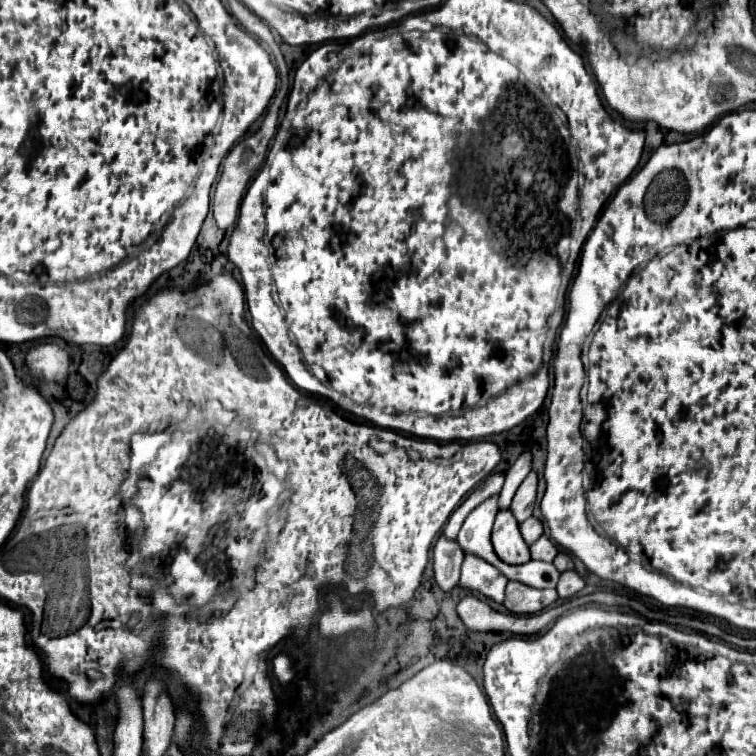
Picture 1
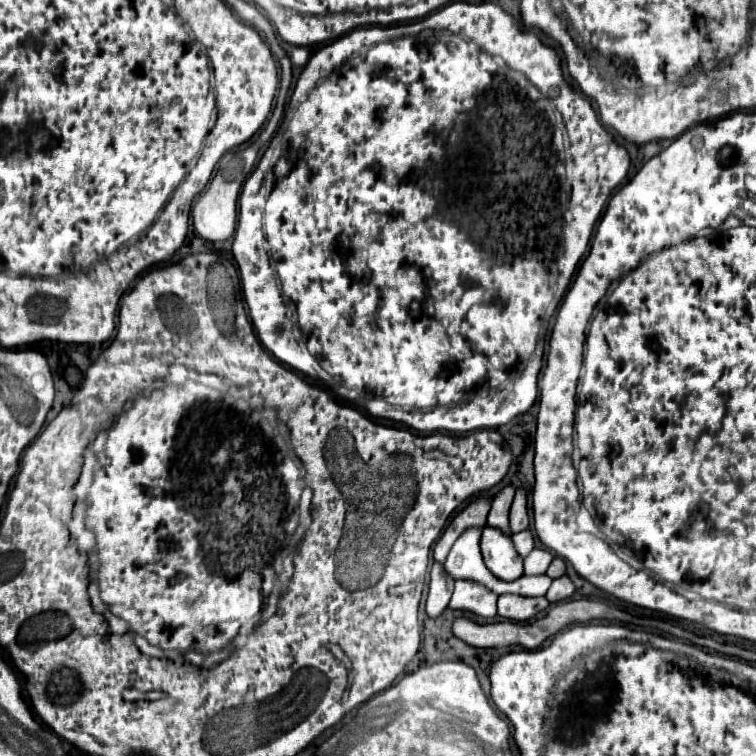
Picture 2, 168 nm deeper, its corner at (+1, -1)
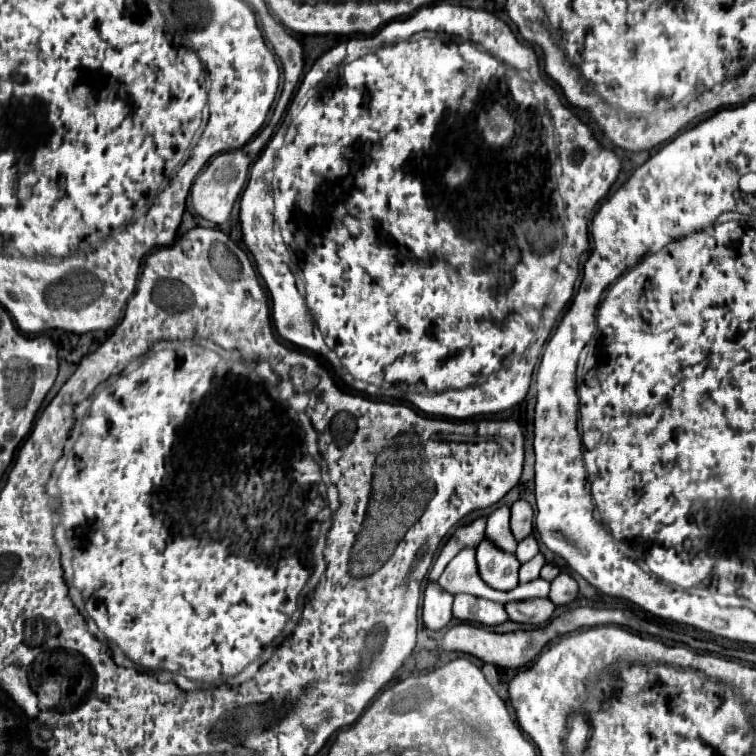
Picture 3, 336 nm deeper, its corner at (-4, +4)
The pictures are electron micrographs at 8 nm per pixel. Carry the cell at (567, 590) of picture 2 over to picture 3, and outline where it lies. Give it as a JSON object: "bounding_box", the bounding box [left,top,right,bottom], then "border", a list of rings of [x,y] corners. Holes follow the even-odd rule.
{"bounding_box":[549,573,577,607],"border":[[[561,573],[553,583],[551,583],[551,593],[549,593],[549,599],[557,605],[557,607],[565,607],[569,605],[571,601],[575,601],[577,597],[577,581],[567,575],[567,573]]]}

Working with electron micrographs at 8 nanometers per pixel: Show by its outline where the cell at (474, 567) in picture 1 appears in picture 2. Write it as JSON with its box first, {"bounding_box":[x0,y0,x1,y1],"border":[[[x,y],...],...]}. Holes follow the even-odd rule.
{"bounding_box":[450,580,498,618],"border":[[[456,580],[450,608],[472,612],[482,618],[492,618],[496,616],[496,600],[498,596],[490,592],[484,584],[474,580]]]}

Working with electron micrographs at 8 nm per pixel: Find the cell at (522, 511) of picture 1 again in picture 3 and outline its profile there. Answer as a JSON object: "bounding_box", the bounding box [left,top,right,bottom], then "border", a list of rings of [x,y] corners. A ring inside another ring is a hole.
{"bounding_box":[511,499,533,541],"border":[[[519,499],[511,505],[511,533],[517,541],[523,541],[533,531],[533,509],[527,501]]]}

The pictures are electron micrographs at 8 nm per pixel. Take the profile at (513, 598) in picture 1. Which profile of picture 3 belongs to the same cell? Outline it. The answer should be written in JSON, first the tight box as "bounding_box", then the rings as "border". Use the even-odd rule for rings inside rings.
{"bounding_box":[505,599,555,627],"border":[[[527,599],[523,603],[507,603],[505,609],[511,621],[541,627],[551,619],[555,605],[551,599]]]}

